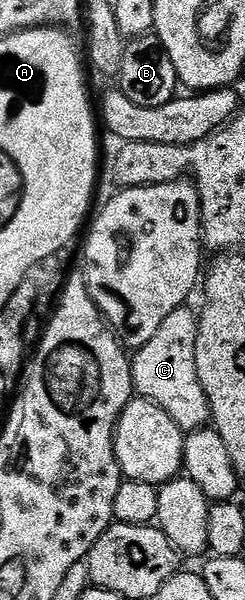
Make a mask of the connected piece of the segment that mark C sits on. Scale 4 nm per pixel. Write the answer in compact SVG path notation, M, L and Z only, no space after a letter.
M184 305L167 315L152 339L134 352L130 362L134 390L163 408L184 433L204 428L212 418L209 400L195 368L199 317L189 308Z

